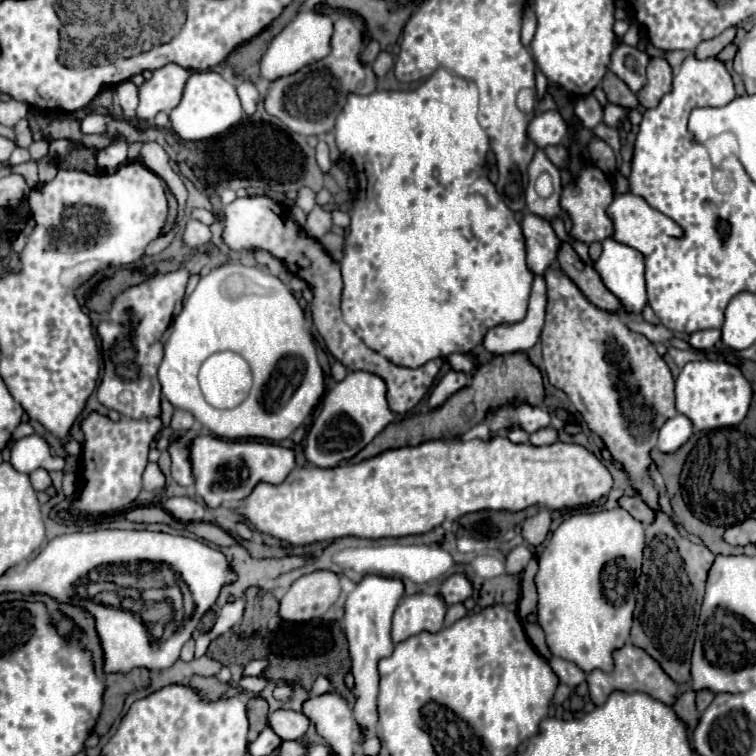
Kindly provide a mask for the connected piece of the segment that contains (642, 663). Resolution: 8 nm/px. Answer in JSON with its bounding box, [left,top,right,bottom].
[588,643,678,707]

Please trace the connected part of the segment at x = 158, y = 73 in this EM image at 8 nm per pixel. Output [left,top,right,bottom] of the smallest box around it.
[136,63,190,121]

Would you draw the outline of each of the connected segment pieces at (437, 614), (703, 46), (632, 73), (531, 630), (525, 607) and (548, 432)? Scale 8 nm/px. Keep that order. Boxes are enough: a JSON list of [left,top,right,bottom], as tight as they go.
[[392,593,446,643],[696,27,736,59],[610,43,650,93],[524,621,552,659],[518,559,536,615],[530,427,556,445]]

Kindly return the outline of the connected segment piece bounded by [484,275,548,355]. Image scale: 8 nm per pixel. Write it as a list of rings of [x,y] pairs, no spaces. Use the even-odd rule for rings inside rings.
[[[536,275],[526,317],[520,323],[500,323],[500,327],[492,327],[484,337],[484,347],[494,355],[528,351],[534,347],[544,325],[546,303],[546,281],[542,275]]]

